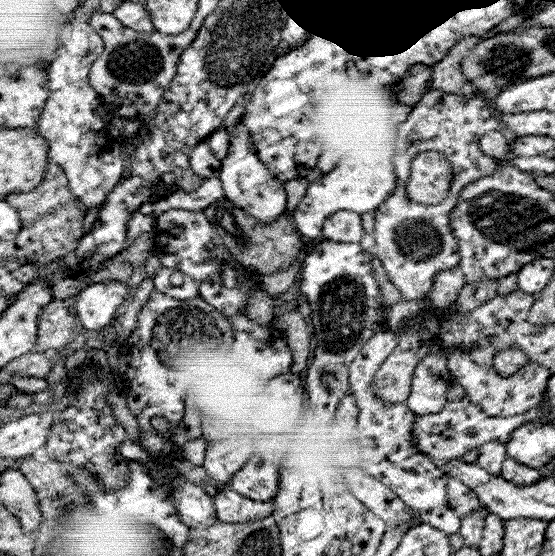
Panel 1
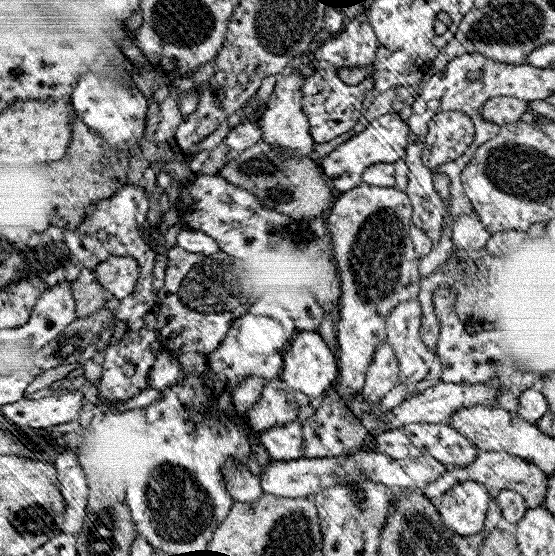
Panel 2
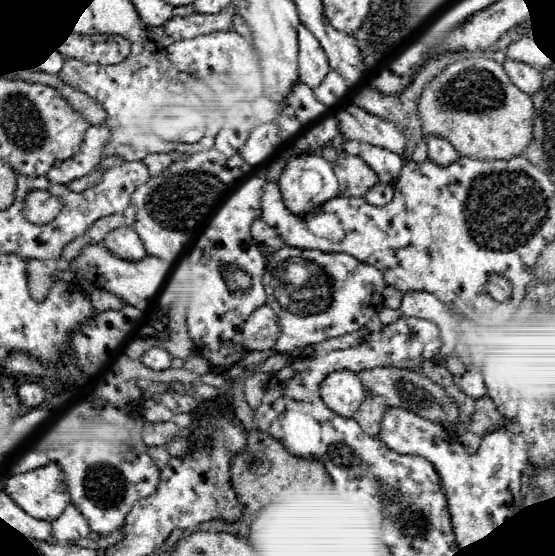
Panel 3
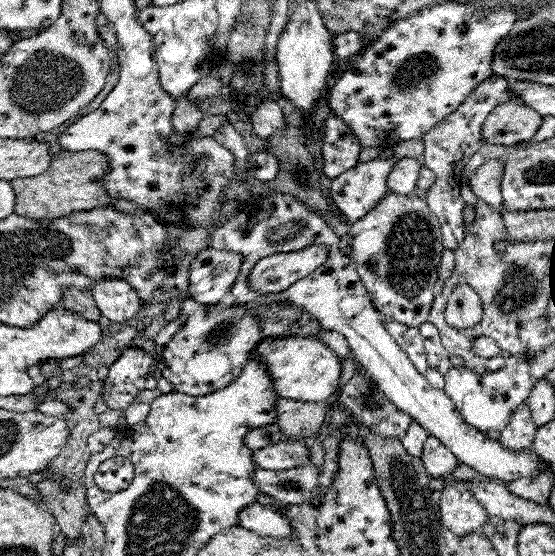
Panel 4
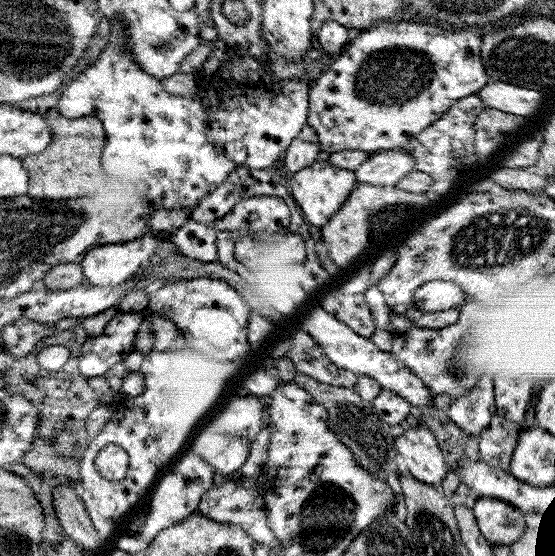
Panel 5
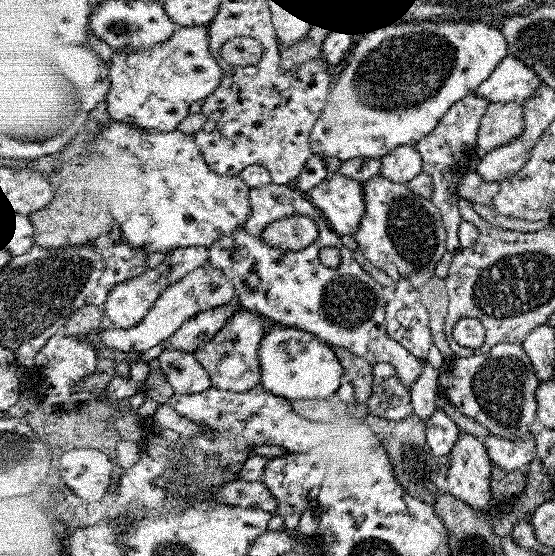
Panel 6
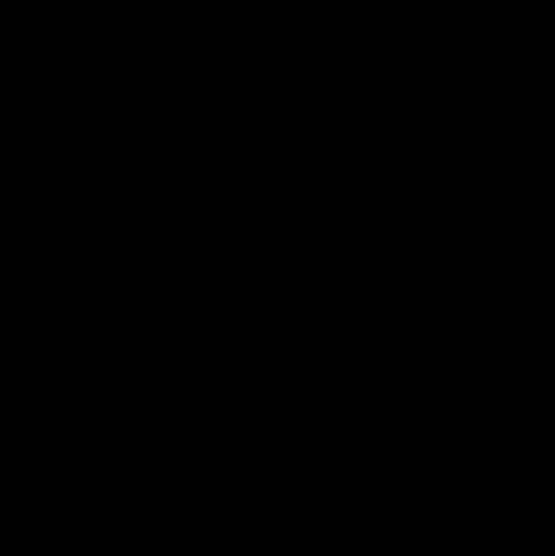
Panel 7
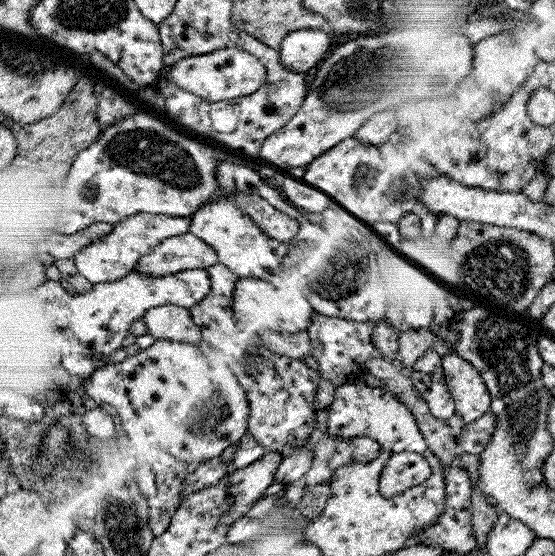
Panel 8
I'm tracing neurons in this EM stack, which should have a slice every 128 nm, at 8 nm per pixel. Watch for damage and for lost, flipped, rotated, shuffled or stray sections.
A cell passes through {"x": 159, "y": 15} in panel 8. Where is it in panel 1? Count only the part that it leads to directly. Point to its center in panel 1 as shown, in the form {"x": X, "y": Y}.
{"x": 171, "y": 5}

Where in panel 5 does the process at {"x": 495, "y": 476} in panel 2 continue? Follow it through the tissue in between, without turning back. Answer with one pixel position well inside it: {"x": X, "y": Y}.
{"x": 497, "y": 446}

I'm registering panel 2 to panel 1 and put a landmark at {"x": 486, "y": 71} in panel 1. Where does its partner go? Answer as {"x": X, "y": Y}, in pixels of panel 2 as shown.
{"x": 500, "y": 30}

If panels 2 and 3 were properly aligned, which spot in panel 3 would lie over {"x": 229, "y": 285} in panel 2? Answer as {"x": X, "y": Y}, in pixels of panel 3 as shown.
{"x": 294, "y": 276}

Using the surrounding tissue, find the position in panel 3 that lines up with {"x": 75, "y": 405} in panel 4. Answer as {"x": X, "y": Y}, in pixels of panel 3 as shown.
{"x": 465, "y": 376}

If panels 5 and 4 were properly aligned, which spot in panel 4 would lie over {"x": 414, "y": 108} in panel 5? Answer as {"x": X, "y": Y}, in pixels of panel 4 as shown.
{"x": 433, "y": 106}

